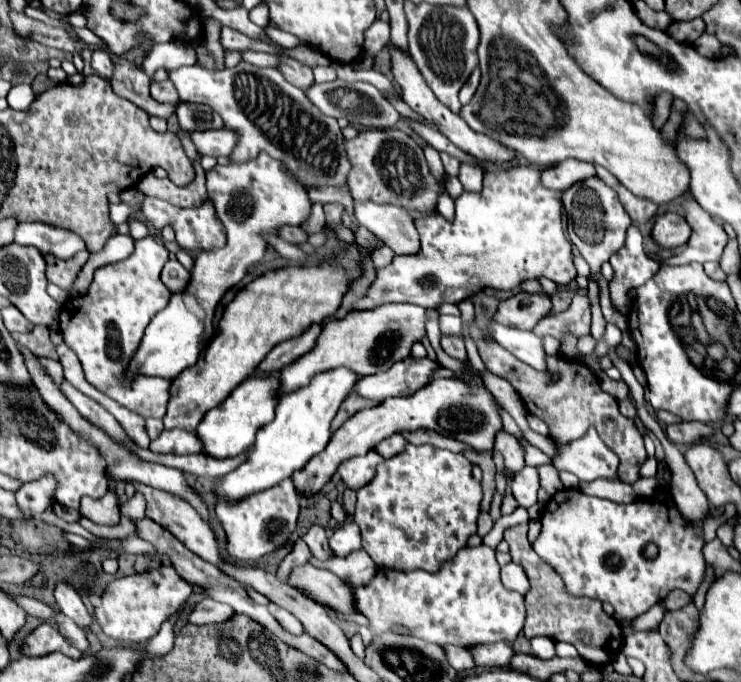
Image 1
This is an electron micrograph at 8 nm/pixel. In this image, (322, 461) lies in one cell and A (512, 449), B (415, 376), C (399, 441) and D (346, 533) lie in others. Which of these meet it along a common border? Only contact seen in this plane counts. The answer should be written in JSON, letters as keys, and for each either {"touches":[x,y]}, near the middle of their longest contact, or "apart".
{"A":{"touches":[494,436]},"B":{"touches":[403,396]},"C":{"touches":[386,438]},"D":"apart"}

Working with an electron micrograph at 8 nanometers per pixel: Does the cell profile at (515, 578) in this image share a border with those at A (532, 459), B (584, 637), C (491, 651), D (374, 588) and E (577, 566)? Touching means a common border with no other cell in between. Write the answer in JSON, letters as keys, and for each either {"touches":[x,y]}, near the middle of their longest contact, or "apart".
{"A":"apart","B":{"touches":[525,574]},"C":"apart","D":{"touches":[508,588]},"E":"apart"}

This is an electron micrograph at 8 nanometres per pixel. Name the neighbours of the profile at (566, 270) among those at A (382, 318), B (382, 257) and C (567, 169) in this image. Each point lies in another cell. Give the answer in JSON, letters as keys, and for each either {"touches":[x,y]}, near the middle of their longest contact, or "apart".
{"A":{"touches":[385,303]},"B":{"touches":[388,264]},"C":{"touches":[544,186]}}

